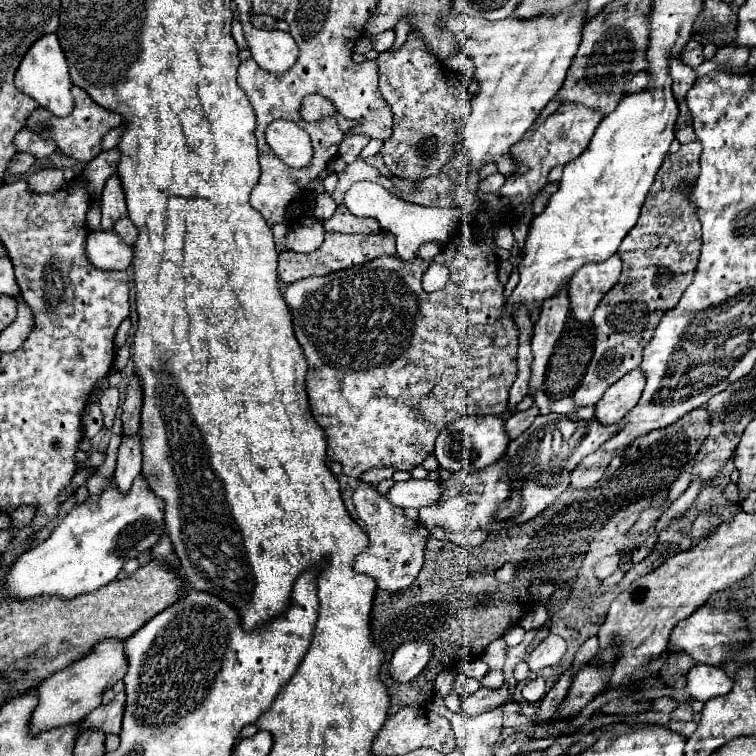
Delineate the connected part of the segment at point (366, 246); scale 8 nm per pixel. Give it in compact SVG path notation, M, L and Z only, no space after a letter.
M380 230L378 234L340 234L340 232L326 232L324 244L310 252L310 254L296 254L292 250L284 250L278 254L278 276L286 282L292 284L296 280L308 278L308 276L326 276L336 270L344 270L368 260L374 260L378 256L394 256L394 236L386 230Z

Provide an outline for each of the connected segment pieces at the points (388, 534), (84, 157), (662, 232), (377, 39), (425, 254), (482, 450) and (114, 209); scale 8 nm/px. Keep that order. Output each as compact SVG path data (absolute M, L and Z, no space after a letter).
M360 482L352 500L360 520L366 524L366 534L370 538L370 544L354 558L354 572L374 578L376 586L388 592L408 588L424 564L424 546L430 532L420 526L420 522L410 520L402 508L390 504L384 494L372 488L372 484Z
M72 86L72 94L74 94L74 100L76 100L76 106L74 106L74 112L66 118L60 118L60 116L54 116L52 112L44 110L44 108L36 108L32 112L32 116L28 118L28 130L44 136L44 138L50 138L58 144L58 148L66 154L66 156L72 156L74 160L82 160L82 162L90 162L94 160L100 152L102 152L102 138L108 130L116 128L122 124L122 116L118 116L116 112L110 112L110 110L104 110L102 106L98 106L96 102L92 102L92 98L80 90L80 86Z
M700 142L680 146L676 154L664 158L662 168L656 174L648 198L642 206L636 226L628 232L620 244L618 256L622 258L622 274L618 284L598 304L592 324L596 330L596 350L588 364L582 384L574 390L572 400L576 408L596 404L608 386L618 382L626 372L634 370L642 362L642 350L652 340L652 334L666 310L672 310L682 298L684 290L692 282L702 246L700 220L696 218L696 206L680 194L680 186L696 182Z
M388 30L388 32L380 32L376 36L370 36L370 42L376 52L386 52L394 44L394 32Z
M426 242L426 244L420 246L420 250L418 250L418 258L422 258L422 260L432 260L440 250L442 250L442 244L440 244L440 242Z
M460 416L456 422L448 424L436 438L436 450L434 456L438 458L440 468L446 468L450 472L476 472L484 466L496 464L508 448L508 434L504 430L504 418L500 416Z
M112 174L102 194L102 230L112 230L114 222L122 216L126 216L126 196L118 174Z

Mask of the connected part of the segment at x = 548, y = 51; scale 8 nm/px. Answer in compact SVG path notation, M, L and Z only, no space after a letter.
M578 2L576 6L568 6L568 10L542 14L540 18L504 18L490 22L462 14L446 20L448 30L456 36L476 68L478 92L472 98L472 114L460 126L472 170L494 162L496 156L508 154L510 146L526 134L538 114L556 96L580 46L586 10L588 6Z

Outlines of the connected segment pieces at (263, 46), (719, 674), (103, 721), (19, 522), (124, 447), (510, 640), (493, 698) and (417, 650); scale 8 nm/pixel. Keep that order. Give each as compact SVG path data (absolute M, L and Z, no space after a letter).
M242 14L240 22L244 26L248 50L260 68L278 74L294 66L294 62L298 60L298 46L290 32L254 28L248 20L248 14Z
M698 664L686 676L686 690L692 700L708 702L710 698L728 694L732 690L732 678L718 666Z
M120 692L120 694L116 694L116 698L110 704L100 704L80 722L80 730L92 728L92 730L100 730L104 734L120 734L124 702L126 702L126 692Z
M18 506L18 508L12 508L8 514L12 518L12 526L26 528L30 520L36 516L36 506Z
M122 434L122 442L118 448L118 462L116 462L116 484L122 492L128 492L128 486L132 486L134 478L142 470L142 436Z
M516 624L516 626L512 626L512 628L504 634L504 640L506 640L506 644L508 644L508 646L516 646L516 644L520 644L520 642L522 642L524 634L526 634L526 632L524 632L524 628Z
M502 686L500 690L486 690L480 688L470 696L462 696L462 710L468 716L484 714L496 706L500 706L508 698L508 686Z
M408 642L400 646L390 660L390 676L396 682L410 682L416 678L432 656L430 642Z

